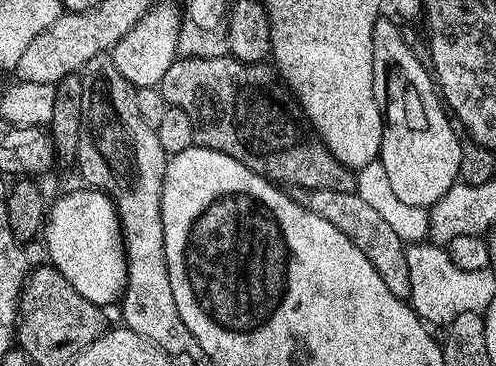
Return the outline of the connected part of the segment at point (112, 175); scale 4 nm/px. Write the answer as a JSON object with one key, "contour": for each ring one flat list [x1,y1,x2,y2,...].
{"contour":[[107,53,94,56,84,65,80,83,82,132,78,136,74,165,80,169,85,187,100,190,112,199,120,218,124,253,128,255,128,283,120,302,123,325,161,348,189,345,192,333,182,324,182,316,178,316,174,292,170,292,168,258,164,255,160,201,168,158,162,144,158,144,155,129,144,122,142,113,138,112,137,87,129,84,126,76,114,68]]}

